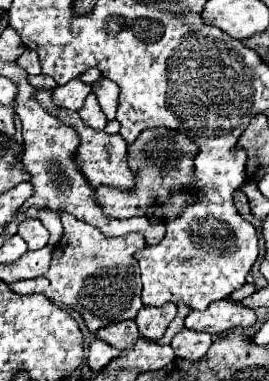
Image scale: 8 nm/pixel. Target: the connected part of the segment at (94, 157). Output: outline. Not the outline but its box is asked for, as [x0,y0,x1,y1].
[36,90,136,190]

